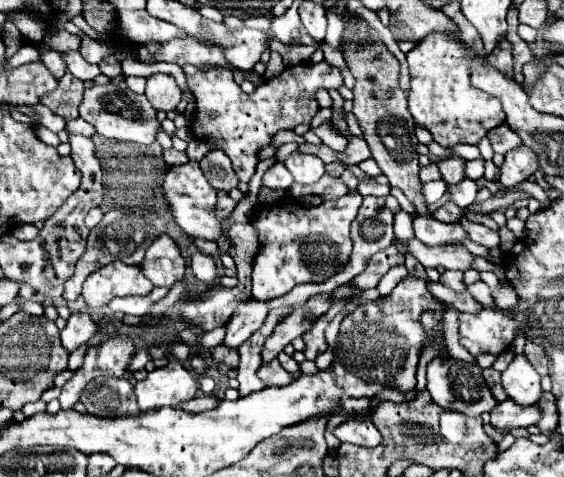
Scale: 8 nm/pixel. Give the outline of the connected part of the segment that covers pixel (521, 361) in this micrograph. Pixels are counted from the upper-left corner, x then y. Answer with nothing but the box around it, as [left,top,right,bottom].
[502,355,542,405]

